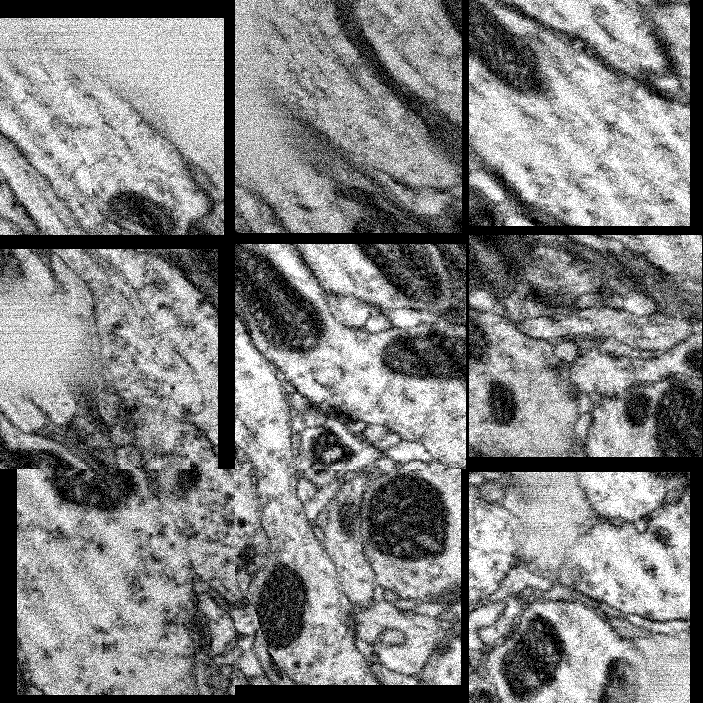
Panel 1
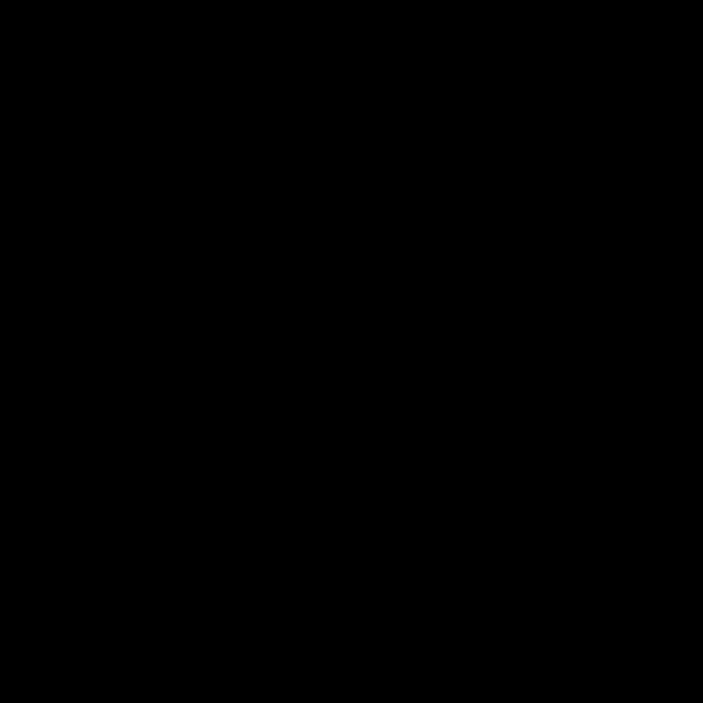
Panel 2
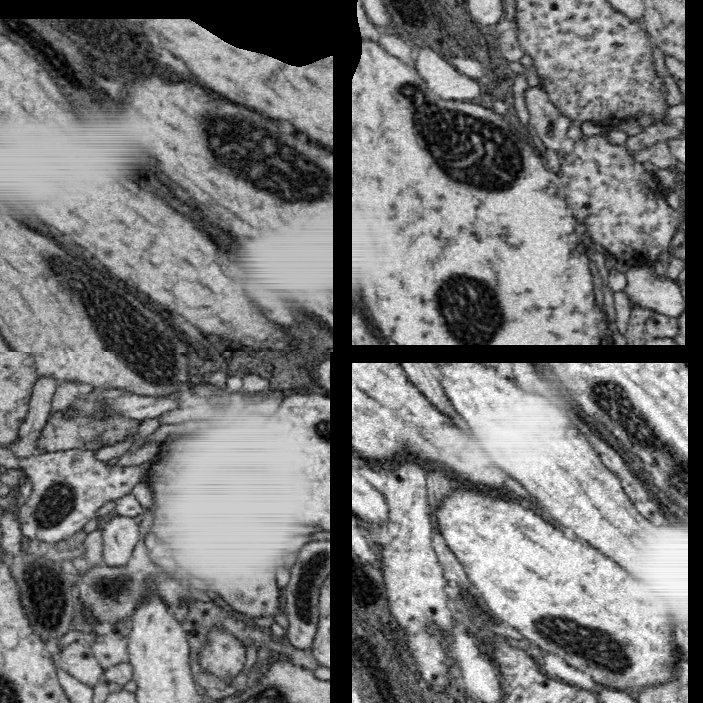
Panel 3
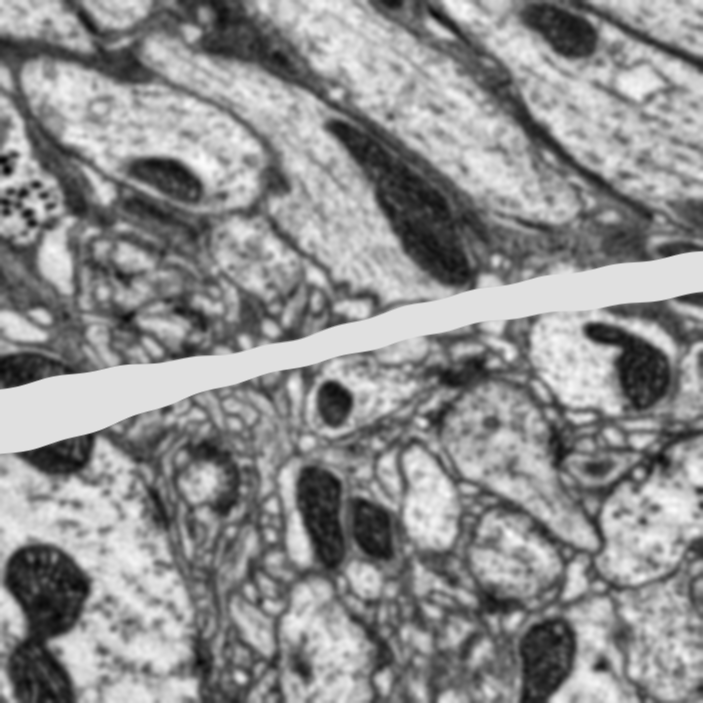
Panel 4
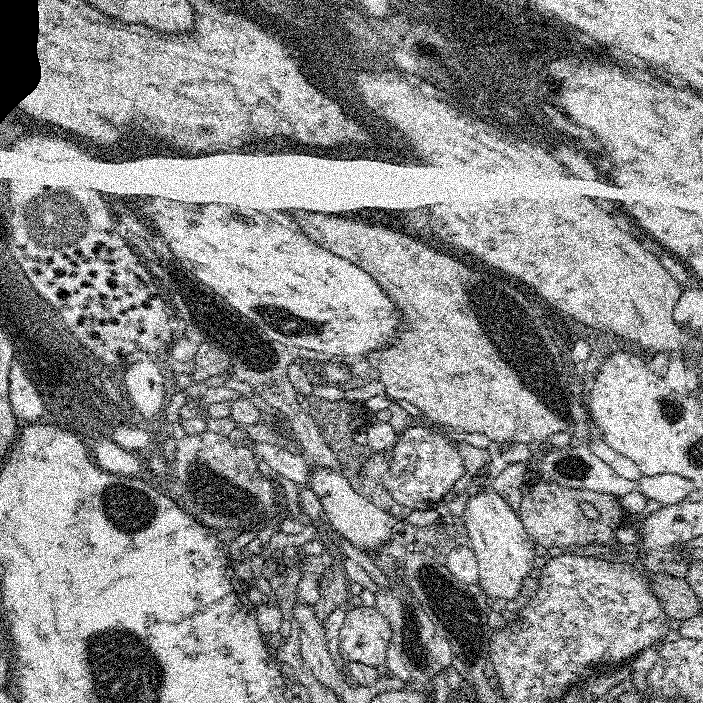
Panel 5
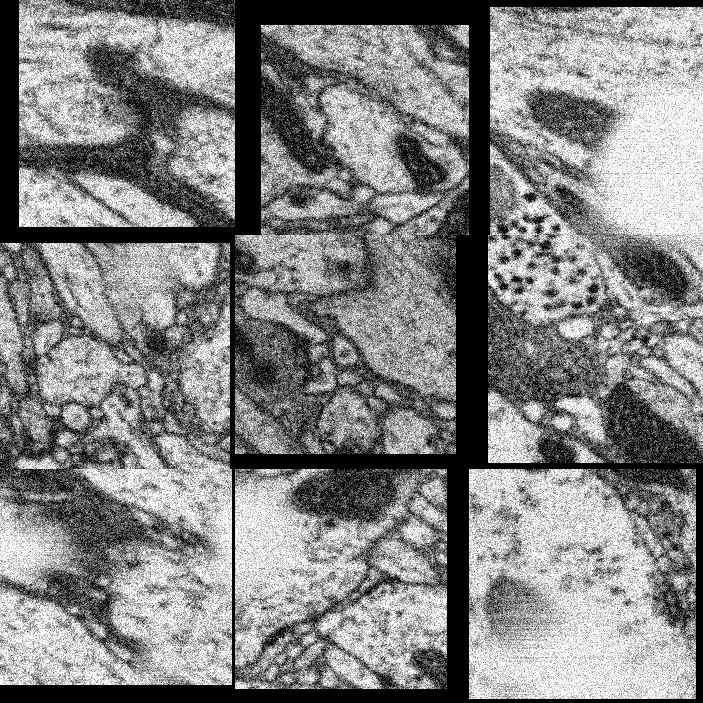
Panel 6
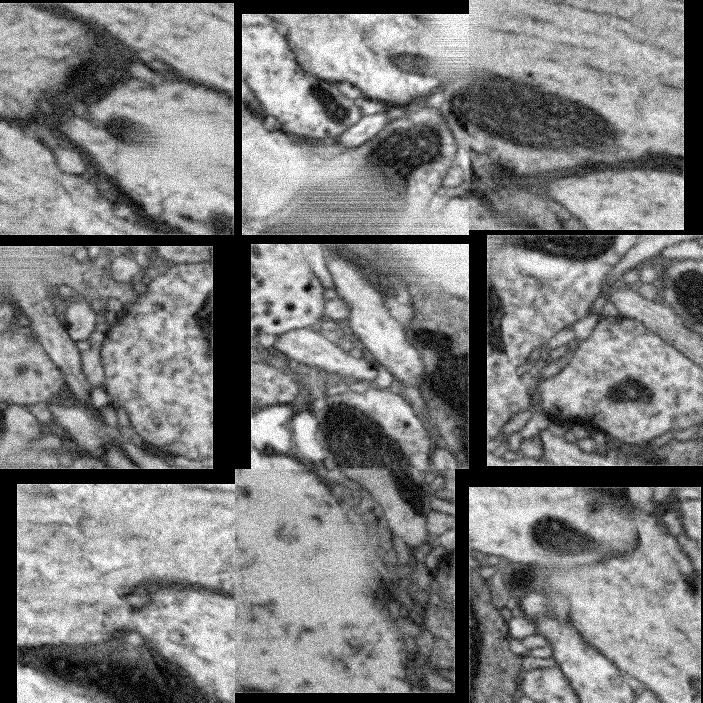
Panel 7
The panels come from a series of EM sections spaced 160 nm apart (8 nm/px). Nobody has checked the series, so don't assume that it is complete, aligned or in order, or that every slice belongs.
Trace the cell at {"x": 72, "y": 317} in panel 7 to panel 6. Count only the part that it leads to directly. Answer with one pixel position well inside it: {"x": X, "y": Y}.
{"x": 158, "y": 309}

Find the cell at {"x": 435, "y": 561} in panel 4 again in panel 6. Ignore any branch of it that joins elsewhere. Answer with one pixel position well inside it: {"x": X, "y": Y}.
{"x": 414, "y": 448}

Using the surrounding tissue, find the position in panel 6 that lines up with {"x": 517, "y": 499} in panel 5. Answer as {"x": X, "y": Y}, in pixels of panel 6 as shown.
{"x": 447, "y": 435}

